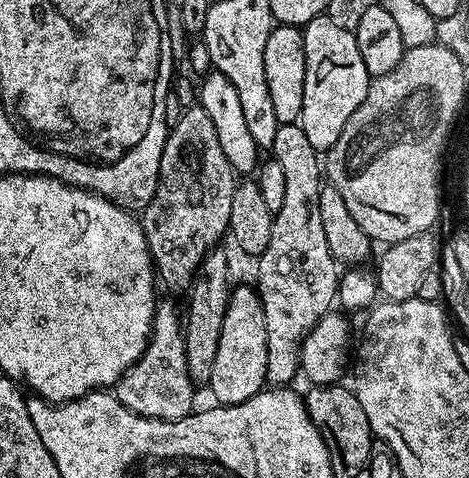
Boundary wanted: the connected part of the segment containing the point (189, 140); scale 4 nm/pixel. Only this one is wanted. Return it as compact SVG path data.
M200 105L184 108L178 125L168 132L157 191L139 219L162 286L180 295L190 290L205 255L228 232L236 186L237 174L218 142L208 112Z

